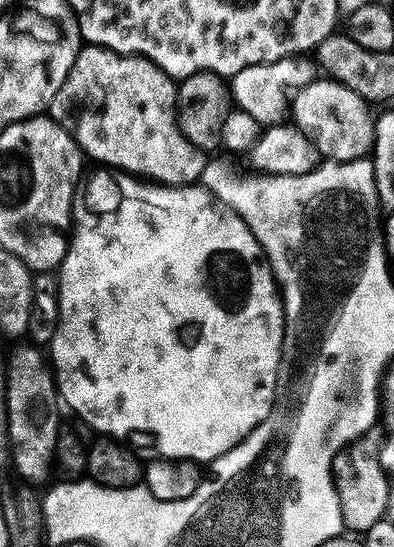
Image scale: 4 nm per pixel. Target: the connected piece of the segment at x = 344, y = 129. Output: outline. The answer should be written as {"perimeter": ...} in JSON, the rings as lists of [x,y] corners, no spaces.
{"perimeter":[[[327,77],[313,78],[295,92],[290,101],[290,115],[295,126],[307,132],[316,141],[321,154],[337,163],[349,163],[365,158],[373,150],[376,141],[374,111],[354,89]]]}

